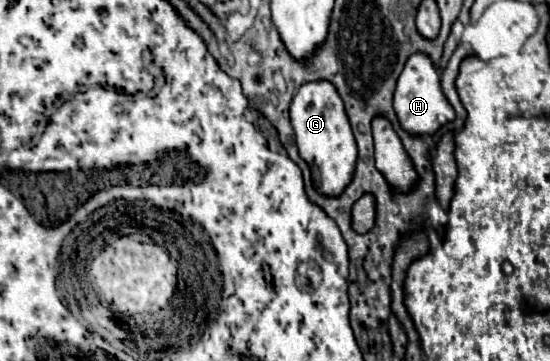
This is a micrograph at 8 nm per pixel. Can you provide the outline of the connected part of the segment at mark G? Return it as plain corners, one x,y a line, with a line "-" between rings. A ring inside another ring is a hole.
329,80
305,82
295,92
289,110
291,110
291,124
295,128
295,142
301,158
311,168
315,188
321,194
337,196
337,192
341,192
341,188
349,184
357,160
357,144
337,88

